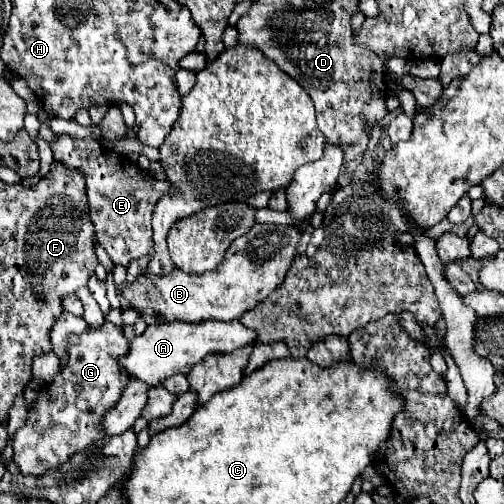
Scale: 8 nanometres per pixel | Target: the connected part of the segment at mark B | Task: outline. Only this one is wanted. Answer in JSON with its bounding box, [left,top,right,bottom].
[121,224,301,324]

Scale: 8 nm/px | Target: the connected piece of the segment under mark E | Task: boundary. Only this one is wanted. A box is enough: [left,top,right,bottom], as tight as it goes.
[51,134,165,266]

